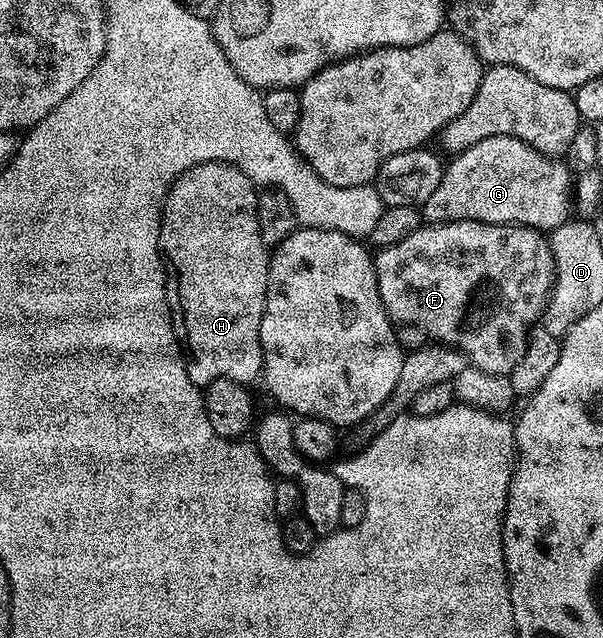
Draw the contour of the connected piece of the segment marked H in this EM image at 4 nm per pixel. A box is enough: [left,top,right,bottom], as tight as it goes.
[159,160,271,386]

